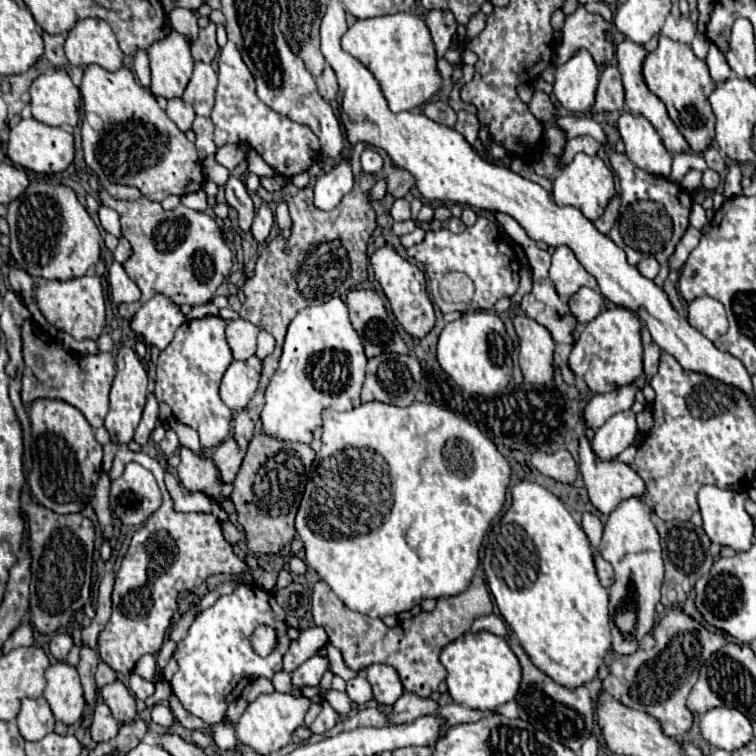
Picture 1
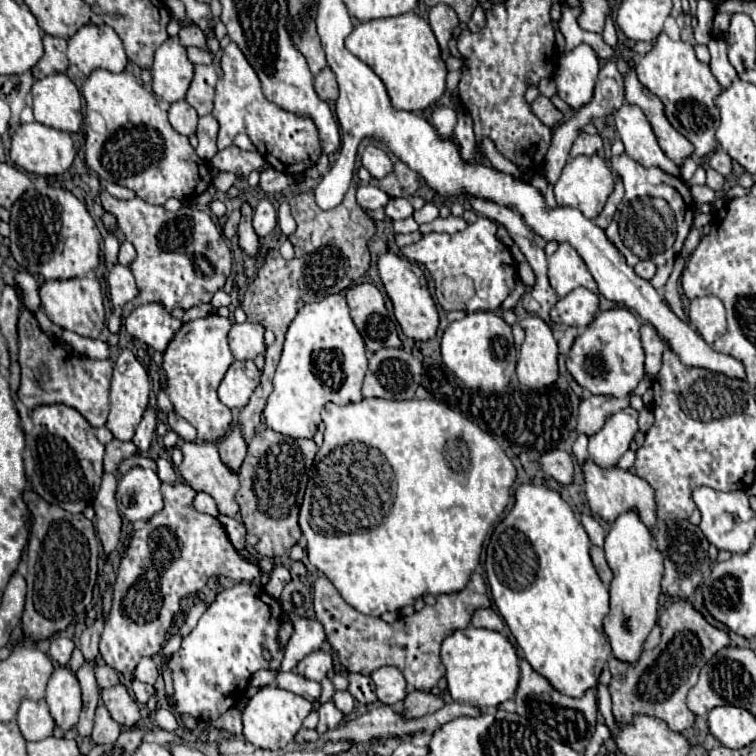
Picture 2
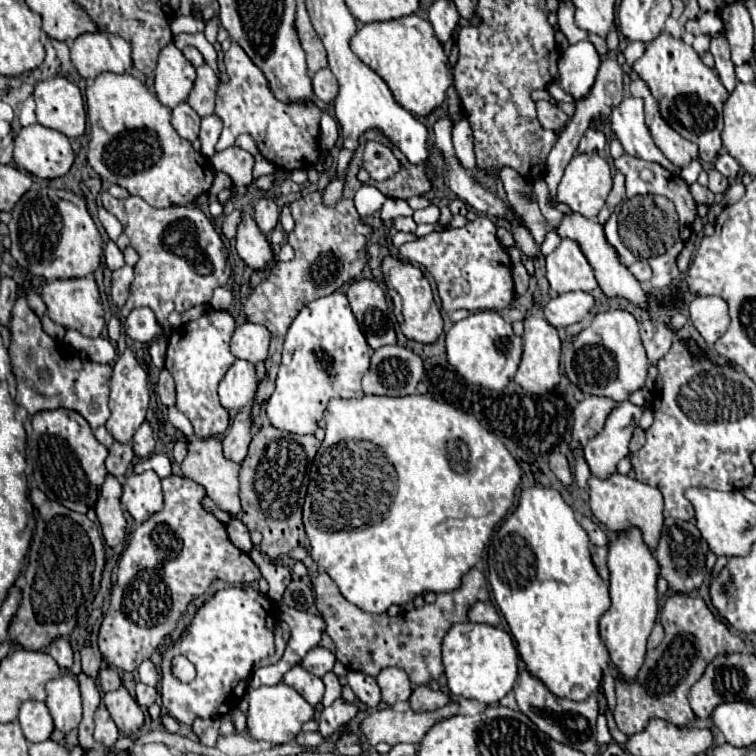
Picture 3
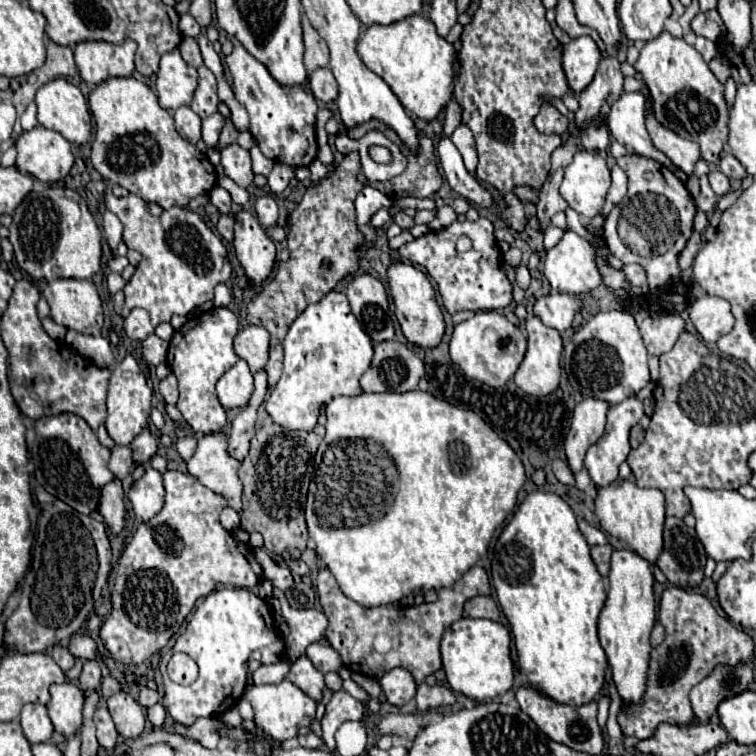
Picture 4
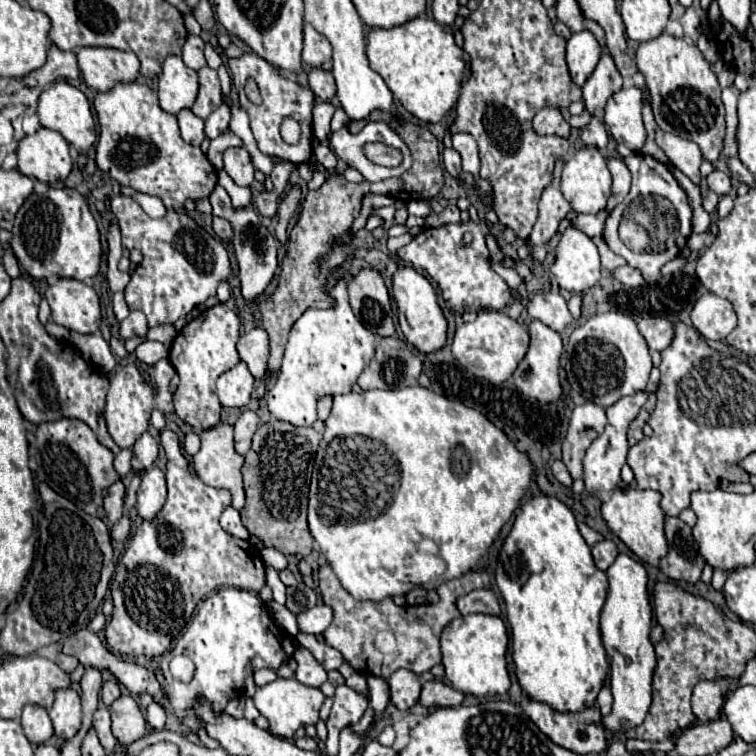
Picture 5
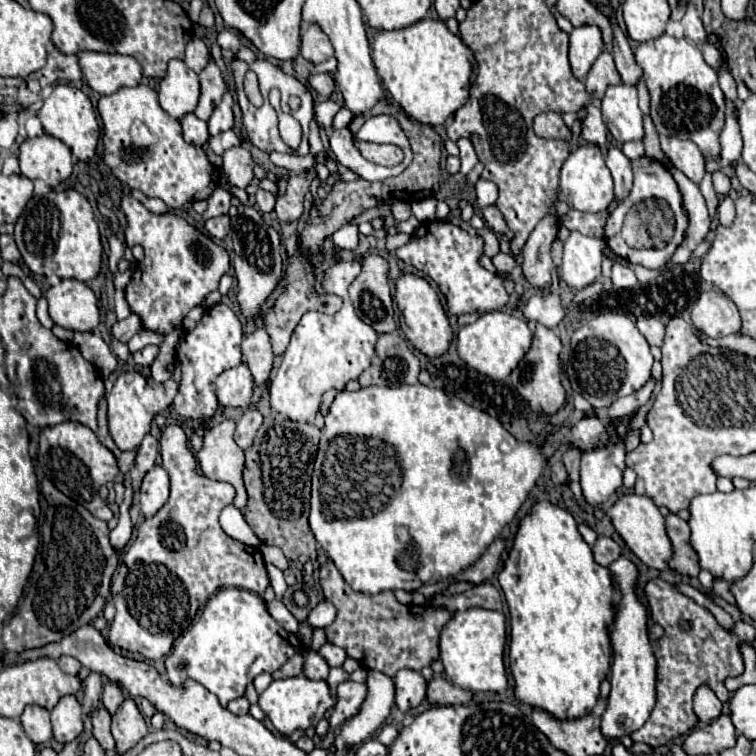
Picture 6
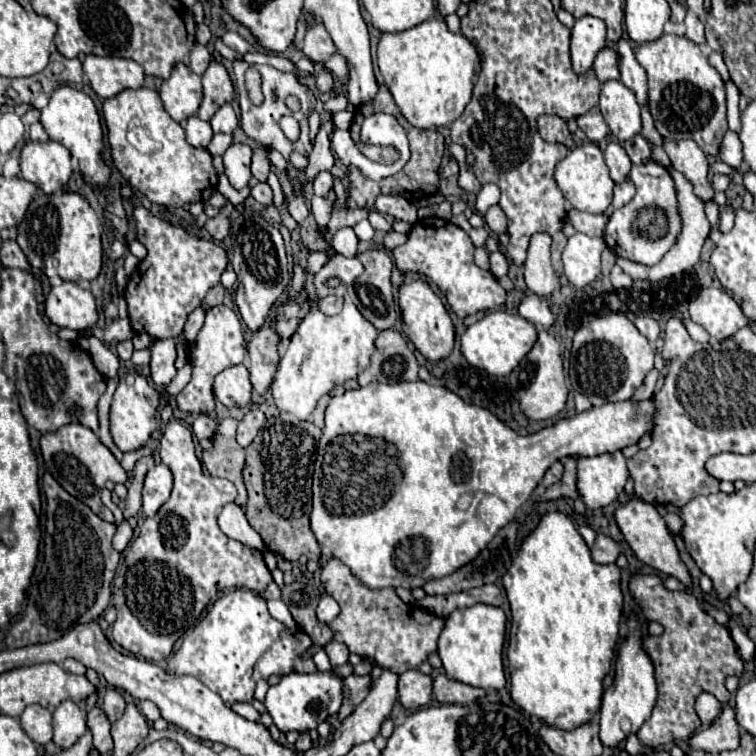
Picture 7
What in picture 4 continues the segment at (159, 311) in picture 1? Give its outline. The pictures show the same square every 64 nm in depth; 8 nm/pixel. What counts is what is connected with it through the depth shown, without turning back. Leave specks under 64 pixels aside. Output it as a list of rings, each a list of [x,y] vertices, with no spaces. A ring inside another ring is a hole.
[[[134,308],[126,320],[124,320],[124,332],[130,340],[144,340],[154,332],[154,326],[150,324],[148,312],[142,308]]]

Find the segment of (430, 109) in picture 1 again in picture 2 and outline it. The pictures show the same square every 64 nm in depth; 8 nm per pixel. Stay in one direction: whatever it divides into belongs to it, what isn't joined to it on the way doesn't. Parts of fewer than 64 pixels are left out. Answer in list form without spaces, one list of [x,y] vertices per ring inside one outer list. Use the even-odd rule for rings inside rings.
[[[434,108],[432,124],[442,134],[442,138],[452,138],[452,130],[456,126],[456,112],[452,108]]]

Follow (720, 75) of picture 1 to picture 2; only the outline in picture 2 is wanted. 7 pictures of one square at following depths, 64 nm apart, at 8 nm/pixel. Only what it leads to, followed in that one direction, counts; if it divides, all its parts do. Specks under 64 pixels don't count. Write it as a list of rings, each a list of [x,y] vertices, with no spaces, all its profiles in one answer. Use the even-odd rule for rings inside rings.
[[[712,38],[710,44],[708,44],[708,50],[712,54],[712,60],[710,60],[710,68],[712,68],[712,74],[716,76],[716,80],[724,86],[724,88],[730,88],[734,78],[736,78],[736,70],[734,66],[728,62],[728,48],[726,48],[726,42],[720,40],[720,38]]]

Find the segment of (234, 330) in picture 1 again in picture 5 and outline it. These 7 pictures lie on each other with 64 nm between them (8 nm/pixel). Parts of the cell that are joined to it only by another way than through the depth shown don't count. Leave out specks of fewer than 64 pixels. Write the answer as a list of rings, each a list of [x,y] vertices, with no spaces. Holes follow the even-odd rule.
[[[252,328],[250,332],[244,332],[238,340],[238,354],[240,360],[244,360],[256,380],[264,378],[268,372],[268,358],[270,358],[270,346],[268,346],[268,334],[264,328]]]

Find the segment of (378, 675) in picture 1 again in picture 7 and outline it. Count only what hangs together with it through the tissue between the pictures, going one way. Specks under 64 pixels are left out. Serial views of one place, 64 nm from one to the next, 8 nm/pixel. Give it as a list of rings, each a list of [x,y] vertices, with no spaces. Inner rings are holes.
[[[406,670],[398,680],[398,698],[404,708],[414,710],[432,702],[432,676],[420,670]]]

